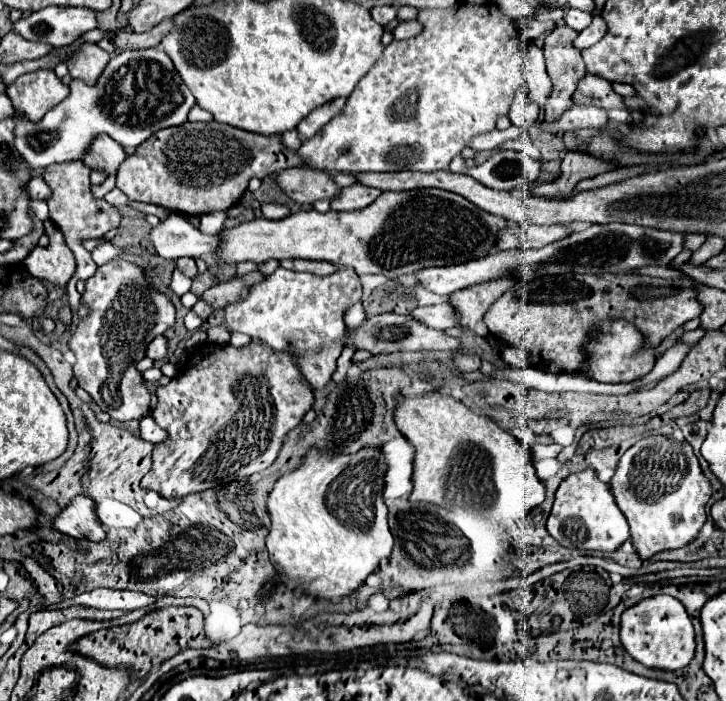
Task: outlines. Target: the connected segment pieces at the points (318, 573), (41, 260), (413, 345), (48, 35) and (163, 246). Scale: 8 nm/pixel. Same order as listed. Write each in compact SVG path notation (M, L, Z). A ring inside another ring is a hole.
M311 446L301 464L275 482L267 498L267 510L271 516L267 550L271 562L285 574L285 584L291 590L301 588L315 598L339 602L343 596L357 590L383 558L389 558L393 536L387 526L387 506L381 494L385 470L385 456L379 448L361 448L355 454L331 454Z
M45 220L45 234L49 236L49 246L41 248L35 246L29 256L23 260L23 266L33 278L51 282L53 286L65 288L75 274L75 258L73 252L67 248L63 234L59 228L51 222Z
M379 314L375 318L367 318L363 322L363 328L351 332L347 330L347 342L355 348L365 348L373 356L377 354L389 354L389 352L401 352L401 350L457 350L461 342L453 336L447 336L443 330L429 328L427 324L419 322L413 316L399 316L399 314Z
M47 6L39 12L33 12L29 18L21 18L13 24L13 30L27 40L47 42L55 48L69 46L79 36L89 30L95 30L97 18L95 10L89 8L61 8Z
M171 214L157 228L153 228L151 242L155 246L155 252L163 258L201 258L203 254L217 252L221 246L219 236L201 234L179 214Z

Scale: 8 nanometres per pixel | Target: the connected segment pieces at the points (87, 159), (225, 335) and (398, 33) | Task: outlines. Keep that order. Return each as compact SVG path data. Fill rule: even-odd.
M99 134L81 160L91 168L103 168L107 174L115 174L125 156L127 154L113 138L109 138L107 134Z
M216 326L207 331L208 341L213 344L222 345L227 344L230 340L231 334L224 326Z
M415 20L399 22L397 28L393 30L393 38L395 38L395 40L405 40L405 38L411 38L411 36L415 36L415 34L419 34L419 32L421 32L421 28L419 28L419 24L417 24Z

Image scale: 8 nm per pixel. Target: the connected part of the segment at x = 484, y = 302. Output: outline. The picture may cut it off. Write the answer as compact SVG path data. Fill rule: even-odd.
M503 278L503 282L485 282L483 286L471 286L471 290L459 290L459 294L451 294L451 304L461 314L461 326L471 328L481 336L489 334L487 326L483 324L483 316L491 304L513 284L513 278Z

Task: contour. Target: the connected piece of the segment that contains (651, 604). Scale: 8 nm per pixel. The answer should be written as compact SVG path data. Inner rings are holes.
M665 594L639 600L621 614L621 644L641 664L661 670L685 668L695 652L695 632L685 606Z

